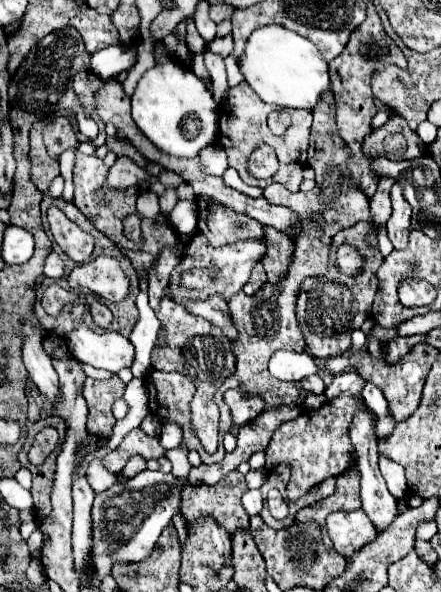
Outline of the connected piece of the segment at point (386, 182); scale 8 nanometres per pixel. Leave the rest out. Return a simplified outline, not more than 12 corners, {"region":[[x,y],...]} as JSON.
{"region":[[380,179],[370,211],[376,225],[390,215],[390,187],[396,179]]}

